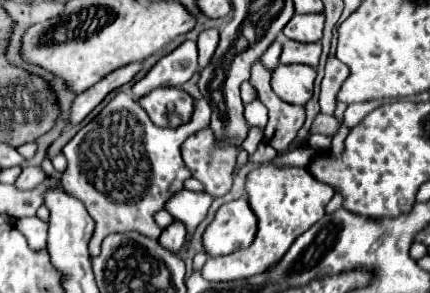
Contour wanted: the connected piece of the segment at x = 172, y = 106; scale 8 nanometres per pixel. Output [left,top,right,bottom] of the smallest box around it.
[137,88,193,128]

